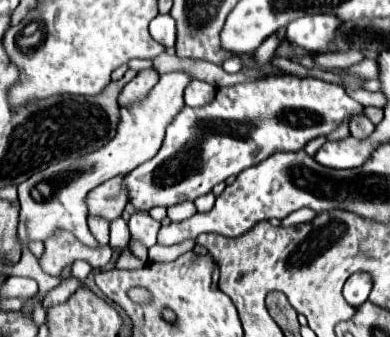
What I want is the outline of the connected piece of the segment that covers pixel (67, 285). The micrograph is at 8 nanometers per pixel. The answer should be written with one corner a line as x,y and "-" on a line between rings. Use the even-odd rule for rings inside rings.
69,276
69,278
65,278
59,286
55,286
47,296
45,296
45,302
43,302
43,306
45,308
49,308
49,306
53,306
53,304
59,304
59,302
65,302
77,288
79,288
79,280
75,278
75,276

